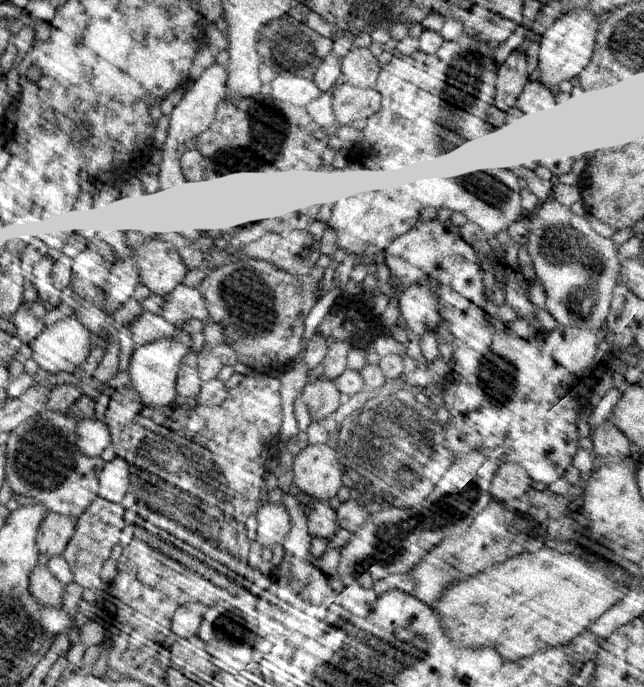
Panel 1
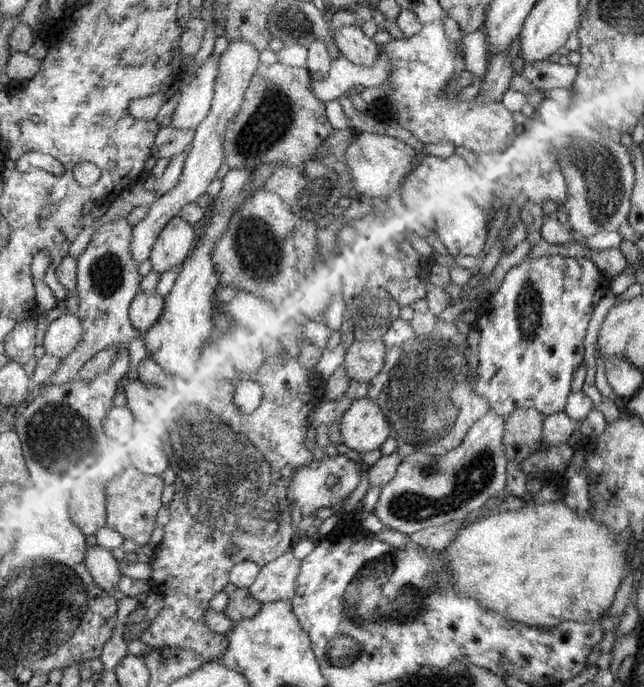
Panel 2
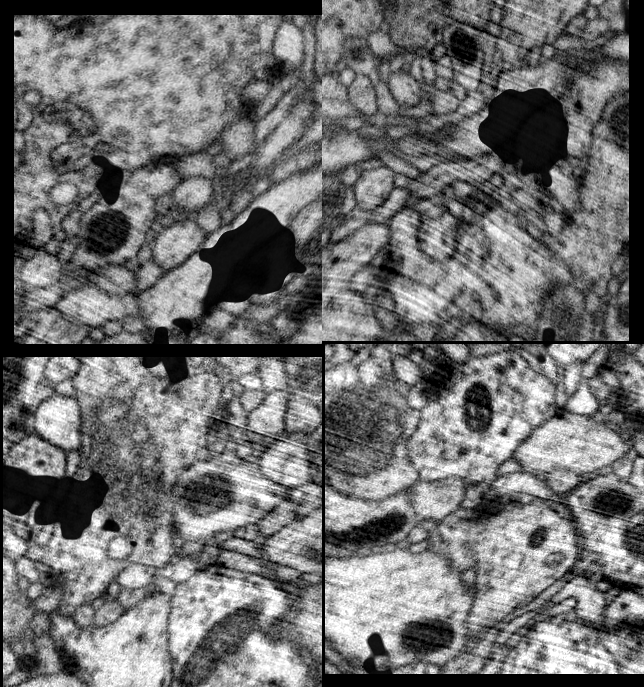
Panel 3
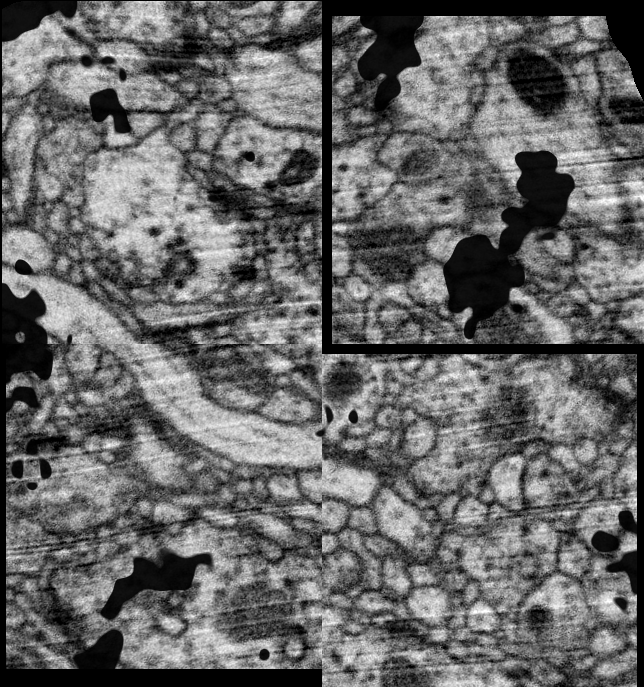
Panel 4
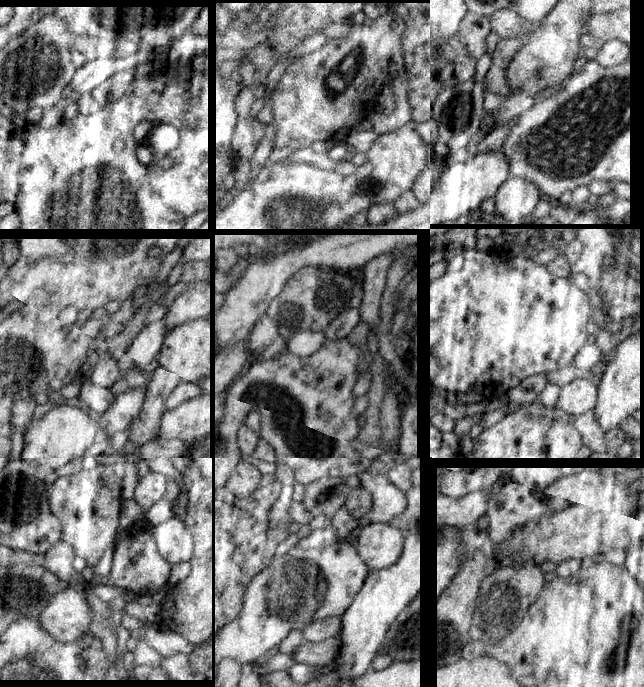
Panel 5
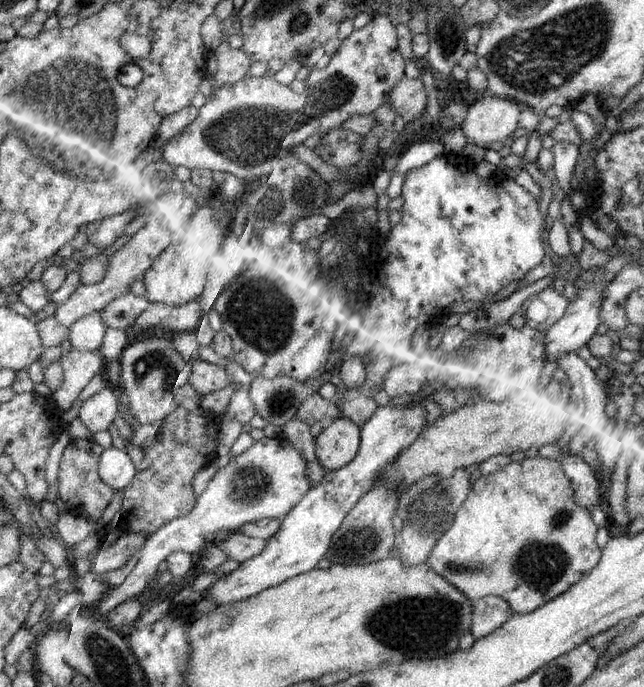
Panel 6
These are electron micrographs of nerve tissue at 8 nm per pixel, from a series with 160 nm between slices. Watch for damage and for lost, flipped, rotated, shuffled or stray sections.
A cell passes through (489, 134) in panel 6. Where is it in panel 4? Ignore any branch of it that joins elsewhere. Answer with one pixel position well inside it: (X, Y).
(19, 245)

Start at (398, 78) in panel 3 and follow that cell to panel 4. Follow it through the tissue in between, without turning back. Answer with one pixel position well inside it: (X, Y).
(83, 354)

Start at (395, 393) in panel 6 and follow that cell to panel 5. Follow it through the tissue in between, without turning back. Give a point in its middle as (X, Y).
(455, 485)

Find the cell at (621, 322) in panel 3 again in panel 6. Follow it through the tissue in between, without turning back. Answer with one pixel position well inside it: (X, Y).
(582, 322)

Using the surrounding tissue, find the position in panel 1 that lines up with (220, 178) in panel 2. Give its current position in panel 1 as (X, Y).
(225, 237)

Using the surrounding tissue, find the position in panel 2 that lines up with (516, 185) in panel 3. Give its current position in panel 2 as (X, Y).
(519, 103)

